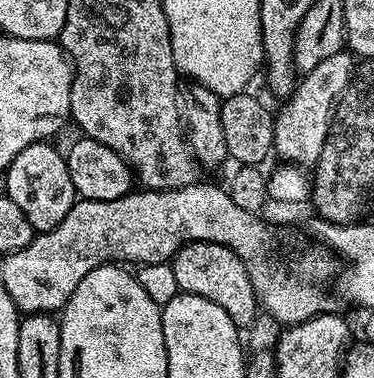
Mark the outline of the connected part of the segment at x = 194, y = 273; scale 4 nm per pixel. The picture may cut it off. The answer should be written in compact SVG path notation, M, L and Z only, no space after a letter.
M185 243L172 260L179 292L204 297L212 305L220 305L239 329L246 329L260 316L260 304L252 289L248 269L231 247L219 243Z

